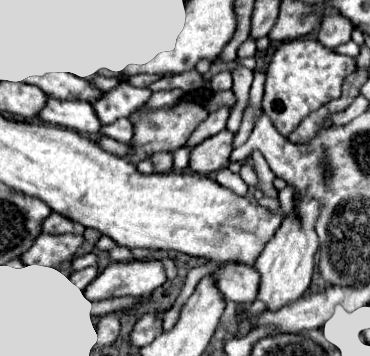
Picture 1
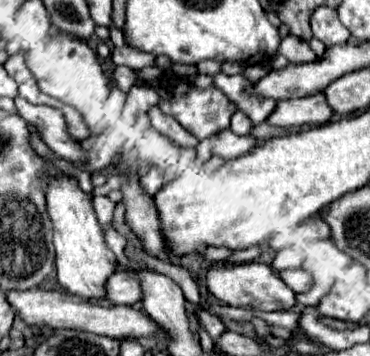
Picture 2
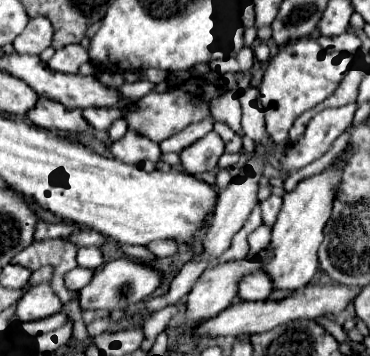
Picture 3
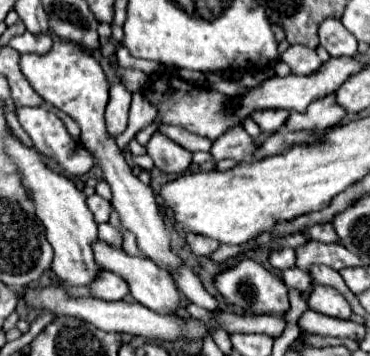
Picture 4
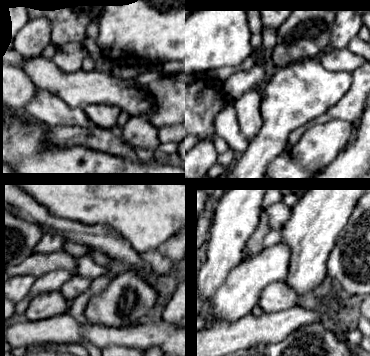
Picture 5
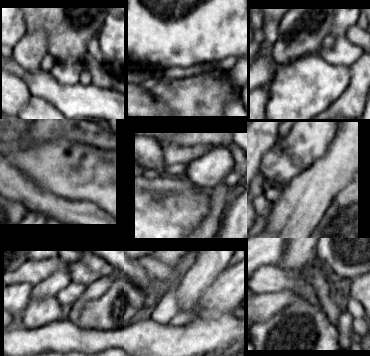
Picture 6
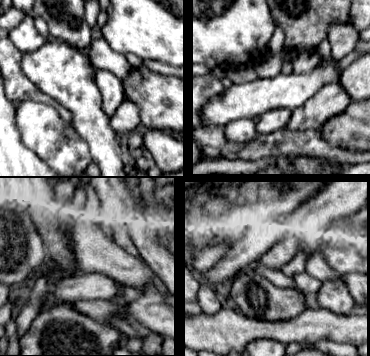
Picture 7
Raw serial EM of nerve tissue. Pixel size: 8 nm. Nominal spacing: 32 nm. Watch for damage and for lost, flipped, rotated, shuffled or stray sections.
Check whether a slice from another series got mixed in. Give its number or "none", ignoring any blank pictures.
none

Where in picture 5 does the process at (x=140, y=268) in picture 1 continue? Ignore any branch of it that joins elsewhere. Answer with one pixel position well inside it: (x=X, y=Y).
(x=127, y=297)

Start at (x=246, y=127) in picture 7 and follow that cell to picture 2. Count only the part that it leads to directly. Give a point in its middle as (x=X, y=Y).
(x=228, y=145)

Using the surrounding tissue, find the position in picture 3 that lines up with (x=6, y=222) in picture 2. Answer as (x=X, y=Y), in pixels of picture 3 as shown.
(x=369, y=225)

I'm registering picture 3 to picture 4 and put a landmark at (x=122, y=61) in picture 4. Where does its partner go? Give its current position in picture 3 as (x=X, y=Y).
(x=247, y=61)

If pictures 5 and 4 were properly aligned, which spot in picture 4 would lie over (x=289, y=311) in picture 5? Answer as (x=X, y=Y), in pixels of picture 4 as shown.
(x=93, y=299)

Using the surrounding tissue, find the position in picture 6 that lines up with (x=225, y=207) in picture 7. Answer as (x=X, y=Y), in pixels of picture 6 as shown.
(x=145, y=215)

